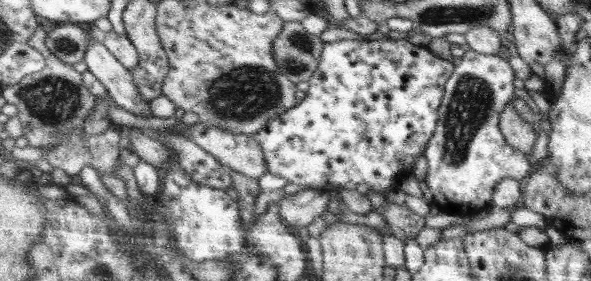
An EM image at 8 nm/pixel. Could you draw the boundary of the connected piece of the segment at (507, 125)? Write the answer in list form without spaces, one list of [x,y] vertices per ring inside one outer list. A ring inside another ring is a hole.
[[[513,101],[507,105],[506,109],[503,109],[499,123],[501,124],[502,135],[510,142],[511,146],[526,152],[527,156],[532,154],[535,131],[529,129],[529,124],[515,110]]]

